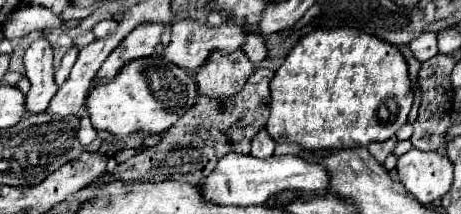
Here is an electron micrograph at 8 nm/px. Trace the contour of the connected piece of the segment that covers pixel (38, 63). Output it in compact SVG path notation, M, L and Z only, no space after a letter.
M40 36L24 54L24 68L26 78L30 80L32 88L26 94L26 110L30 114L42 114L50 106L50 100L58 92L54 82L54 68L52 68L52 48L46 36Z

